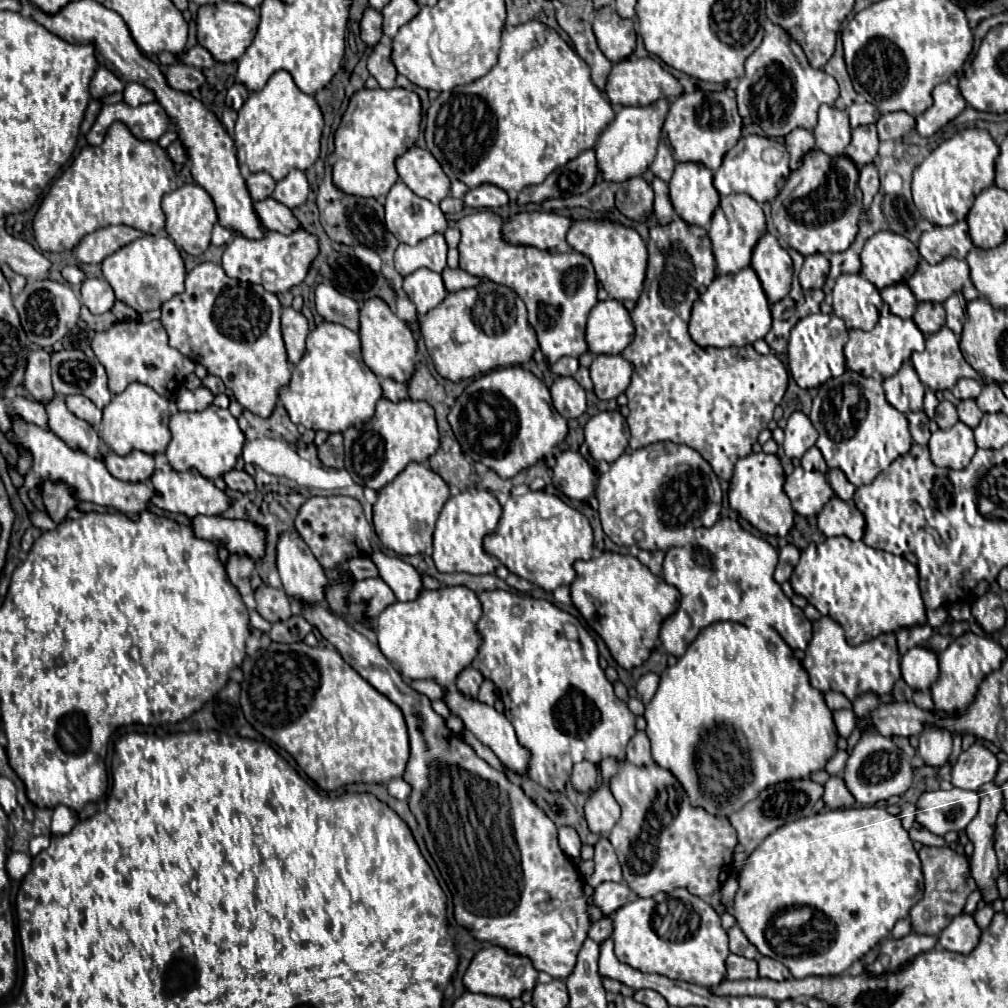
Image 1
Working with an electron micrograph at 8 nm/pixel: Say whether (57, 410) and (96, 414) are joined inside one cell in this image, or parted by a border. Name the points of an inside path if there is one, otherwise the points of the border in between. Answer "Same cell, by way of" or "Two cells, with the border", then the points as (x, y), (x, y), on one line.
Two cells, with the border (64, 396), (67, 409), (70, 409), (71, 413), (75, 414), (75, 417), (87, 421), (96, 430), (99, 430)

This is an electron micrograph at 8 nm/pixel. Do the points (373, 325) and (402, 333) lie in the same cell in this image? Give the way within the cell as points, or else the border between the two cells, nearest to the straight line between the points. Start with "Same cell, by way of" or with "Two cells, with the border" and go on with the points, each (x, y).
Same cell, by way of (388, 327)

